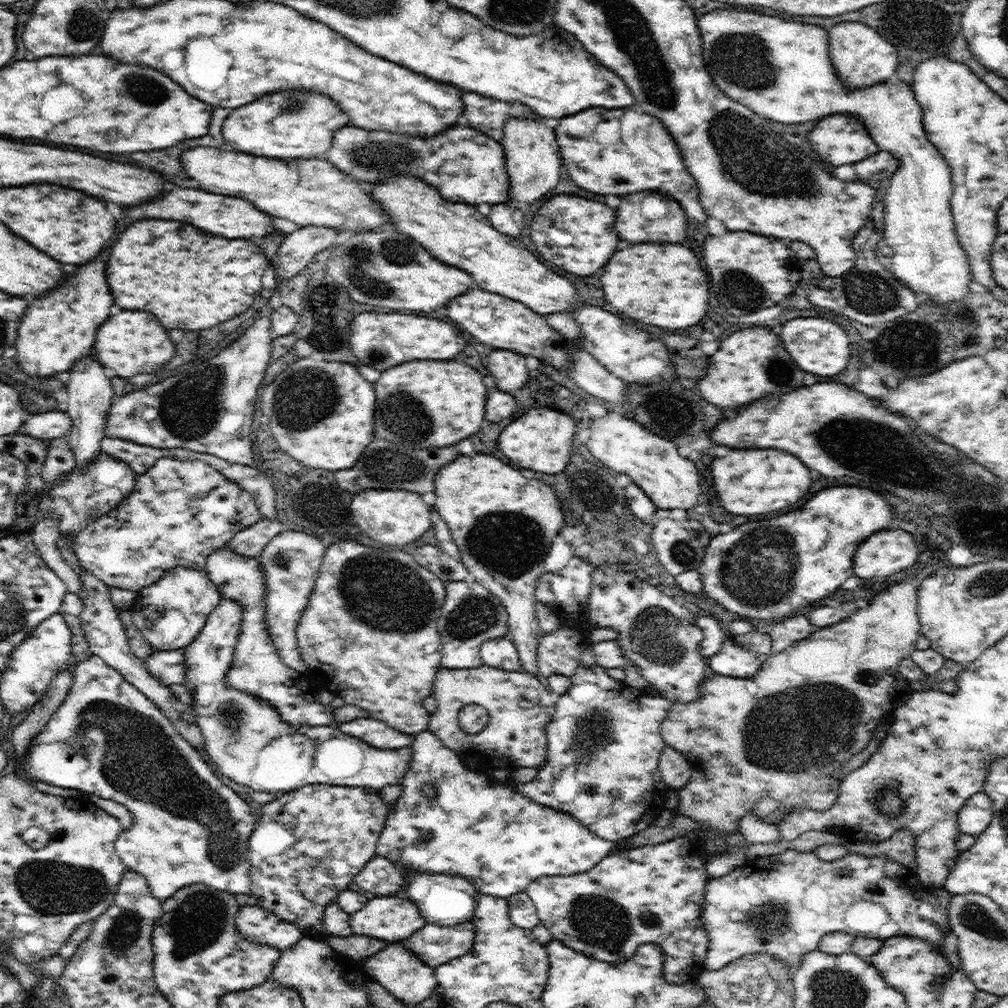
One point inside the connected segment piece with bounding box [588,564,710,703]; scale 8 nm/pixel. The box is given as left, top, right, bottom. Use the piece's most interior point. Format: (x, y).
(659, 636)

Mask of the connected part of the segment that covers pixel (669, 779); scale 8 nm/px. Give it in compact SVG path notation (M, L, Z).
M666 745L659 756L659 769L664 782L678 791L690 780L692 765L686 755Z

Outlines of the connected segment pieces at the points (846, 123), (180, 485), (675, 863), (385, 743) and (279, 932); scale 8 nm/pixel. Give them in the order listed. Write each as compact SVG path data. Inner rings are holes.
M834 114L816 124L810 132L810 144L824 162L828 160L834 166L853 164L879 151L868 134L859 118Z
M164 457L158 459L150 470L142 474L135 475L135 485L132 492L124 499L118 507L112 509L104 516L100 516L98 520L90 522L84 529L72 539L72 551L75 553L79 564L84 570L88 569L96 575L98 580L104 582L108 587L117 587L125 590L130 590L134 593L148 587L158 581L162 574L174 567L186 567L193 569L204 569L208 556L212 555L216 550L223 548L226 543L230 543L234 539L236 533L244 529L248 529L252 524L258 523L262 519L262 513L259 511L258 505L254 497L249 492L246 492L239 484L228 480L218 469L215 469L211 464L200 459L178 460L174 458Z
M684 835L664 843L611 851L587 872L541 876L528 885L525 893L536 907L539 924L576 952L614 964L632 958L641 944L654 943L663 954L663 978L670 984L686 984L696 981L705 969L709 940L701 912L710 879L705 865L709 859L702 841Z
M372 717L343 722L338 727L344 734L359 738L374 748L394 750L410 747L414 740L413 734L400 732Z
M260 905L239 907L235 923L238 932L250 942L273 946L280 953L303 937L295 924L280 920Z

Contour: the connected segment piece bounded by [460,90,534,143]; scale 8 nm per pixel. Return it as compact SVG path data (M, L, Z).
M462 90L460 94L464 100L464 118L468 120L470 127L484 132L499 143L504 136L506 121L513 118L528 119L534 116L534 112L528 110L526 104L518 101L508 103L481 96L477 92L462 92Z

